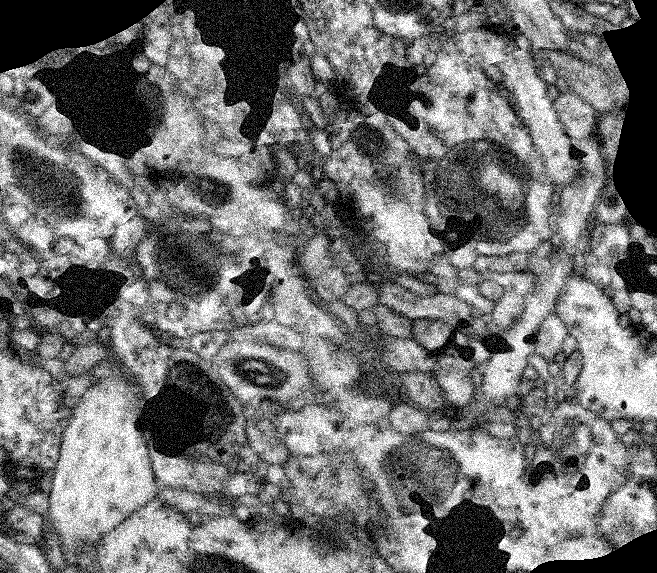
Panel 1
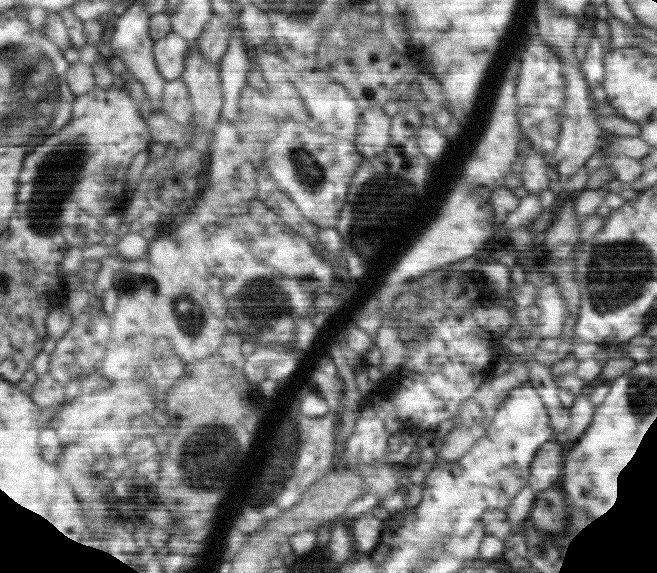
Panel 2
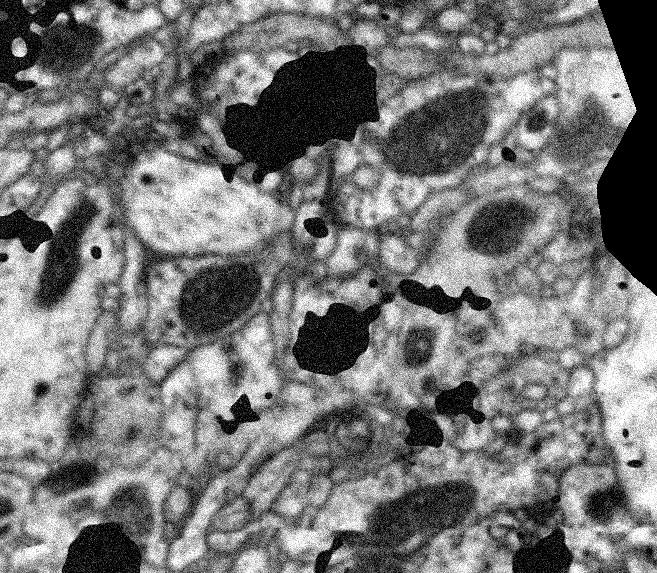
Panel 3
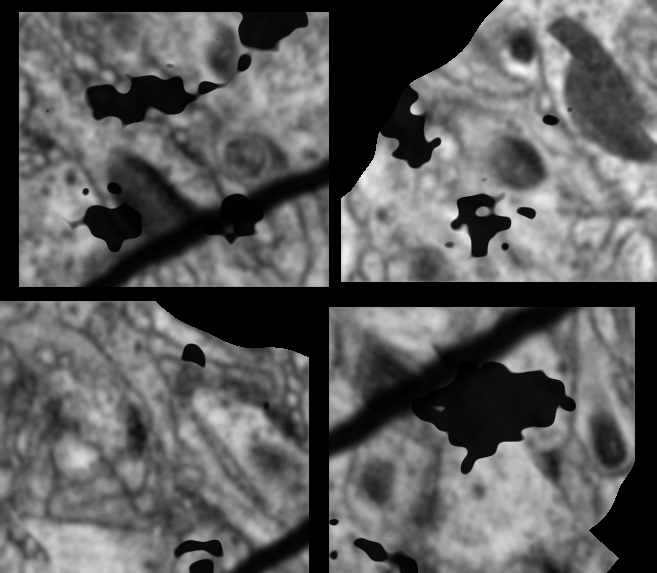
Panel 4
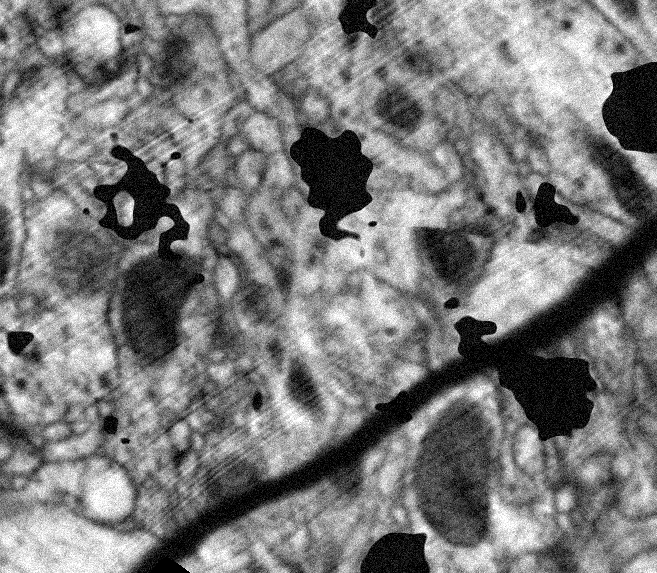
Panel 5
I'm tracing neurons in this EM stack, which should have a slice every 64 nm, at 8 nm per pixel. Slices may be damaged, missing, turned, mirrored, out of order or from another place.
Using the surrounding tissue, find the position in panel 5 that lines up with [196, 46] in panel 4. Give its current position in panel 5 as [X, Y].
[287, 418]

